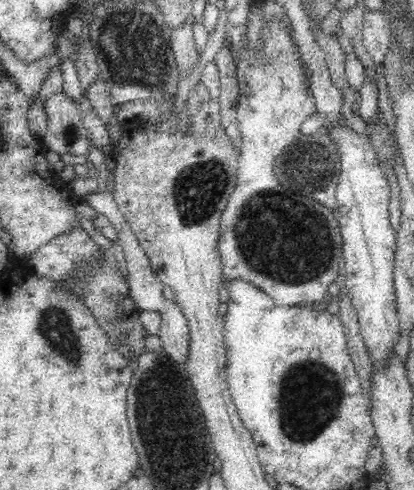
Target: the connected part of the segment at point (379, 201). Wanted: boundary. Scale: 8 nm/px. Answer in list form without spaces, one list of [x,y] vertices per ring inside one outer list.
[[[338,122],[338,126],[330,132],[330,136],[338,144],[338,153],[340,153],[341,172],[339,176],[336,198],[338,201],[337,220],[343,236],[343,256],[345,276],[344,280],[348,293],[352,297],[352,305],[358,312],[358,325],[360,333],[364,339],[364,345],[370,350],[372,360],[382,362],[388,352],[396,344],[398,336],[398,315],[396,312],[396,297],[393,281],[394,274],[394,255],[396,252],[395,230],[390,226],[388,220],[388,203],[390,200],[390,186],[388,180],[379,167],[378,152],[369,142],[366,133],[364,136],[358,136],[352,128],[342,126],[344,122]]]

